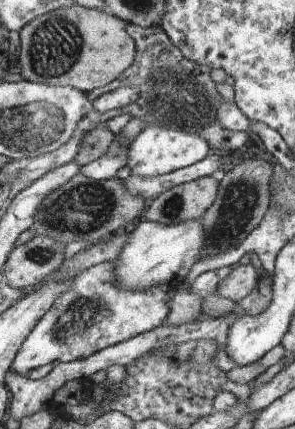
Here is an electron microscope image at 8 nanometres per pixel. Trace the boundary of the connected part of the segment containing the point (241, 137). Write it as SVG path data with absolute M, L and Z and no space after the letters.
M126 22L126 31L133 37L137 54L135 62L122 72L111 84L104 89L94 89L90 99L98 99L101 95L114 91L122 85L130 85L128 77L136 77L137 100L136 105L122 107L118 113L128 113L130 117L142 119L148 126L164 126L172 128L174 125L194 134L202 136L211 148L216 151L238 151L248 141L248 131L232 131L226 129L217 118L216 107L221 105L221 95L216 90L216 83L210 78L211 67L200 65L186 59L182 52L171 42L163 31L162 26L143 28L142 26Z

